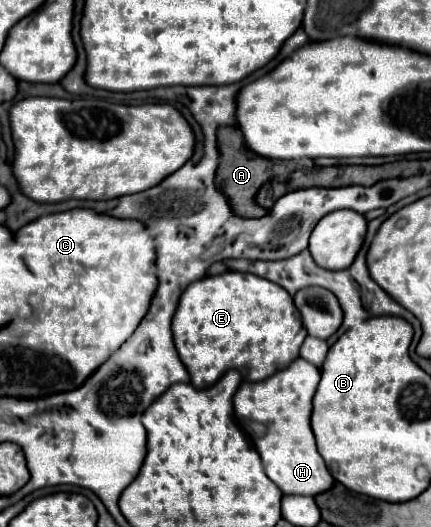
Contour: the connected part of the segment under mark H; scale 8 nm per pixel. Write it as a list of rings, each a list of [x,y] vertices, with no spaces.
[[[297,358],[285,370],[265,378],[265,382],[243,382],[233,396],[235,414],[239,420],[263,424],[263,436],[255,438],[253,442],[263,460],[265,474],[279,486],[283,494],[317,496],[335,484],[325,460],[317,452],[315,436],[311,432],[311,400],[317,384],[319,370],[303,358]]]

